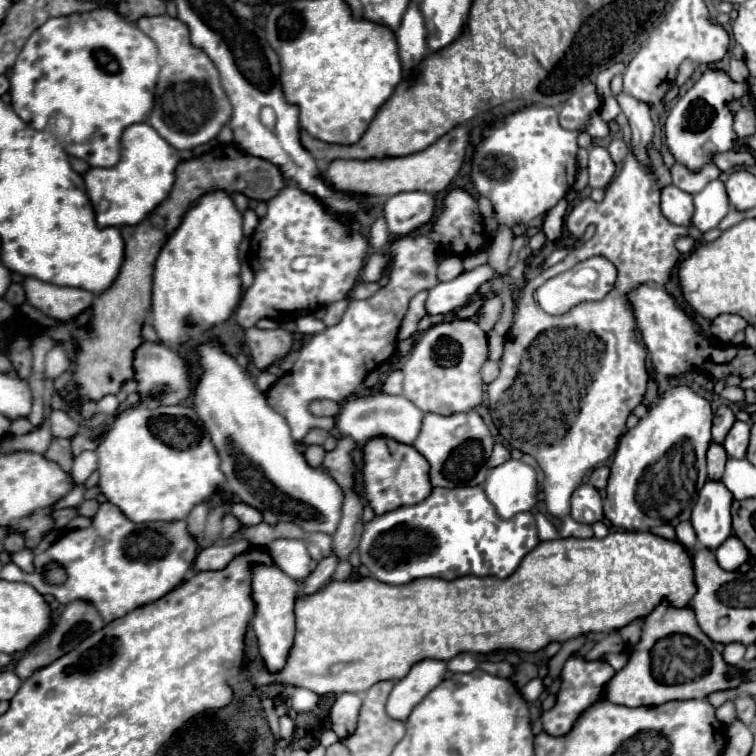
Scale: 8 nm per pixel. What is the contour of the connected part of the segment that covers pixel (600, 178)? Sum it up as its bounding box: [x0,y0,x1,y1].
[588,146,616,188]

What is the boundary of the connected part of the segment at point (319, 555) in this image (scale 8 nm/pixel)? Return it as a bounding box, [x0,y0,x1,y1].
[306,532,332,562]

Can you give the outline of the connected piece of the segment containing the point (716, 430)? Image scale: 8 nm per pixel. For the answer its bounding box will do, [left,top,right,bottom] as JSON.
[712,406,736,444]

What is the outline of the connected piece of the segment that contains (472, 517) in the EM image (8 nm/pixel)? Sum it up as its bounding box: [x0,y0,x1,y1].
[360,486,538,584]

